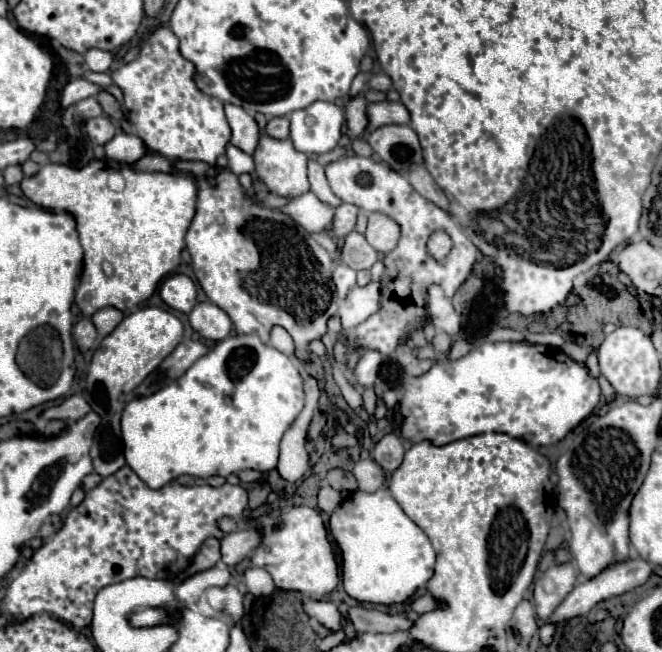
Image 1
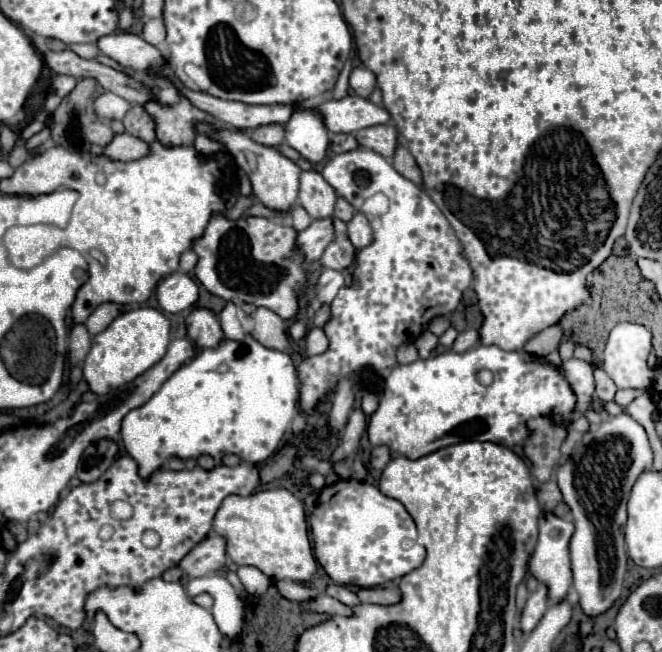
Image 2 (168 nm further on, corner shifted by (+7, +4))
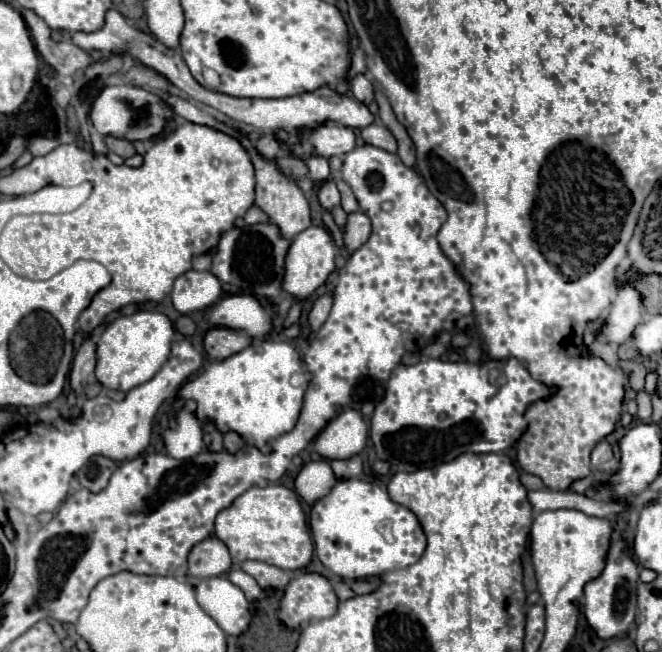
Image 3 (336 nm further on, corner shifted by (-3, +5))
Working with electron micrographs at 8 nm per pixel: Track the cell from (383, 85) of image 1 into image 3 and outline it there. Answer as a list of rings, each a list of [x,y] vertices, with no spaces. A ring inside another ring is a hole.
[[[358,74],[358,78],[352,80],[350,90],[352,90],[354,98],[362,104],[370,104],[374,100],[374,84],[364,74]]]

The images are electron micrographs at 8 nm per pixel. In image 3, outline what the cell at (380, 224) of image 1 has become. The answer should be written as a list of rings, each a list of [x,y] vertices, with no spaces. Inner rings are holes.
[[[362,212],[348,214],[346,226],[344,226],[344,246],[348,252],[358,250],[366,240],[370,238],[370,218]]]

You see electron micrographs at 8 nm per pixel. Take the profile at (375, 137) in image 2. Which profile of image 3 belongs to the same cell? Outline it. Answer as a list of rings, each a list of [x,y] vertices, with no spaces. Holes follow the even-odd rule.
[[[378,122],[362,128],[362,138],[364,138],[366,144],[378,146],[382,150],[396,152],[396,140],[394,140],[394,136],[390,134],[390,130],[386,130],[386,126],[382,126]]]

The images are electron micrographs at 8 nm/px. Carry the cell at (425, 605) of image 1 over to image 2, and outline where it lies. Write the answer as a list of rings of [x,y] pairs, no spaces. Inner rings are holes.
[[[392,583],[388,587],[376,587],[376,589],[360,589],[358,597],[362,603],[378,603],[378,605],[396,605],[400,603],[402,595],[398,587]]]

